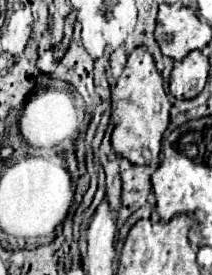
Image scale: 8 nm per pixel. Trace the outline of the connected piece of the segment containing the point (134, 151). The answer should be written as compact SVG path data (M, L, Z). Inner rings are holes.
M141 45L129 55L121 77L117 79L115 95L117 95L117 105L113 111L115 129L111 135L111 145L115 153L129 159L133 165L157 163L161 151L161 137L169 125L171 103L163 87L163 77L157 71L155 59L151 57L147 47Z

